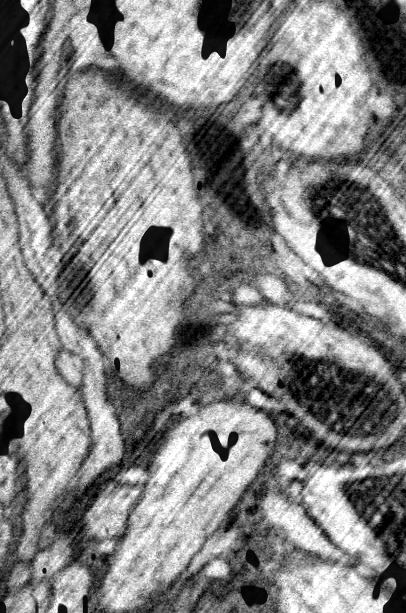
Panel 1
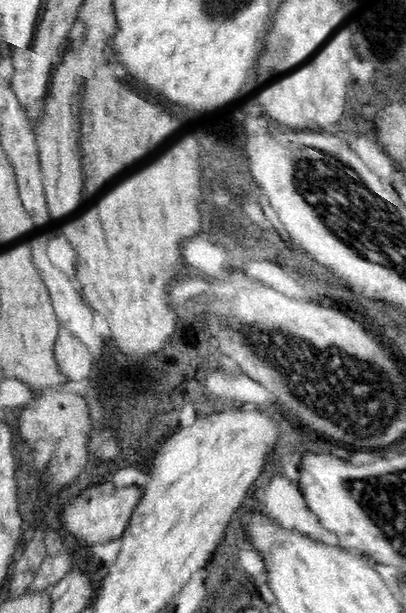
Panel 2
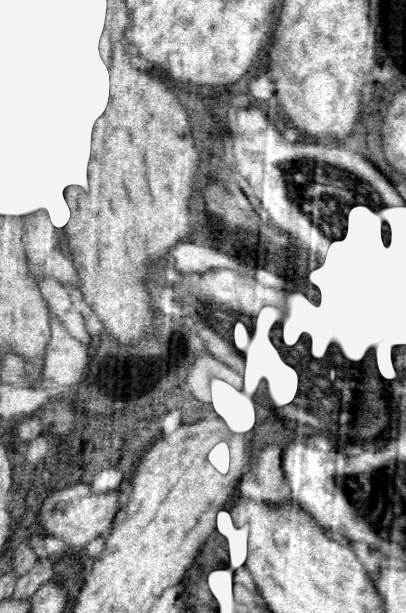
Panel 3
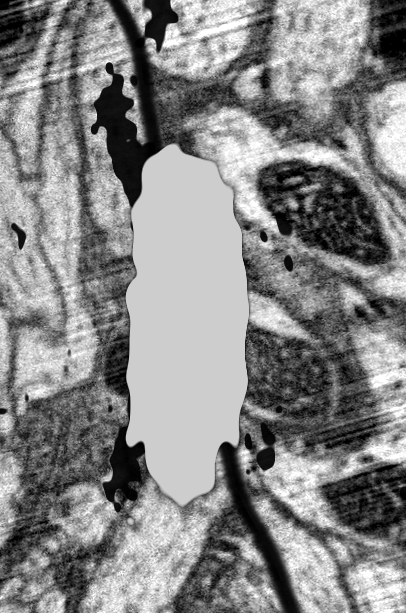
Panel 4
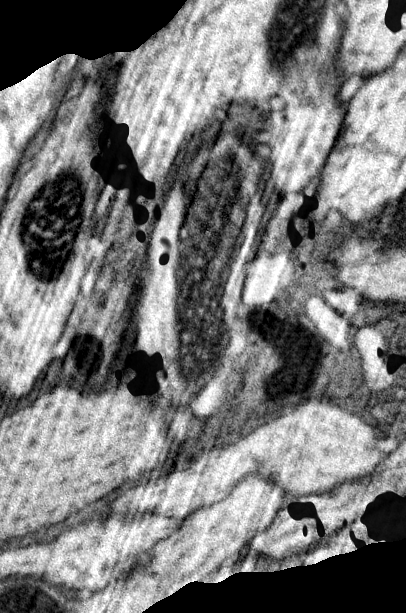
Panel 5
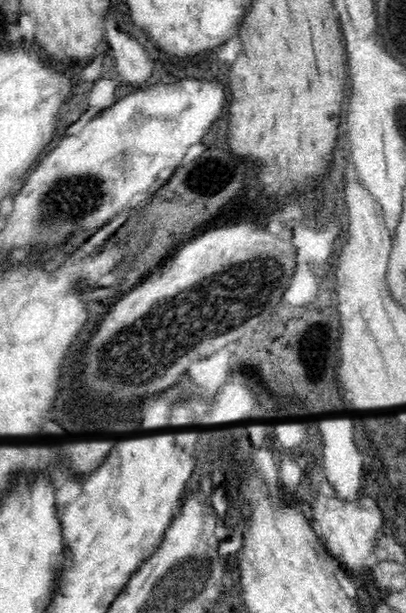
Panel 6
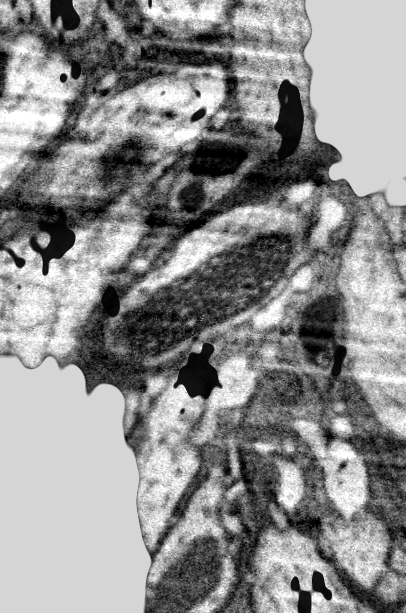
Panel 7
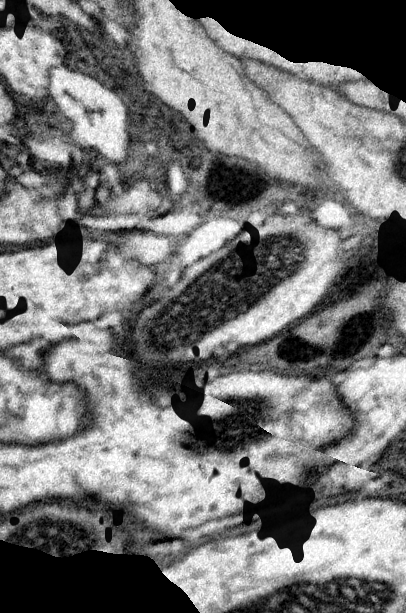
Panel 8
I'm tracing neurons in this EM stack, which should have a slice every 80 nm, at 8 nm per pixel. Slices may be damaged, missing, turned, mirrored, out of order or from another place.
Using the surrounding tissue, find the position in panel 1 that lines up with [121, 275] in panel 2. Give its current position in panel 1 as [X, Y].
[117, 283]

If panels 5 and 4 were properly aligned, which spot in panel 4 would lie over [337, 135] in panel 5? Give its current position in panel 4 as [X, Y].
[286, 504]

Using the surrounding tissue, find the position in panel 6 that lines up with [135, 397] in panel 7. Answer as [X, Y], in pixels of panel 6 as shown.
[137, 414]

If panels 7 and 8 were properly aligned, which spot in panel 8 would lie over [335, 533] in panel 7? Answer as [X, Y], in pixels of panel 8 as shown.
[33, 93]

